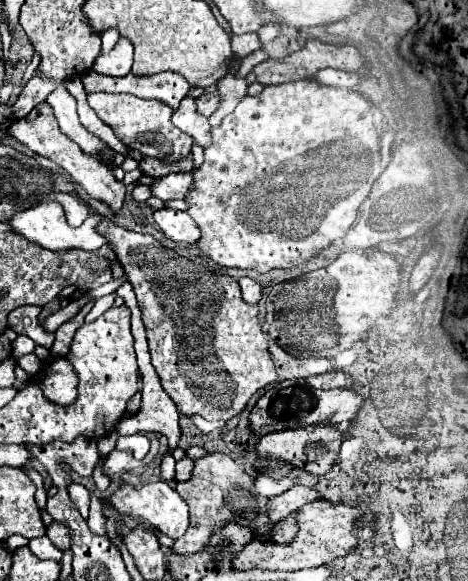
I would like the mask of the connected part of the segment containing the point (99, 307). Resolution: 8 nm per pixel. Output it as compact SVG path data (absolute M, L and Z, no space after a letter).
M111 294L111 296L103 296L103 298L99 298L99 300L95 302L93 310L85 316L85 322L93 322L93 320L95 320L95 318L99 318L103 312L107 312L107 310L113 306L115 298L117 298L117 294Z

